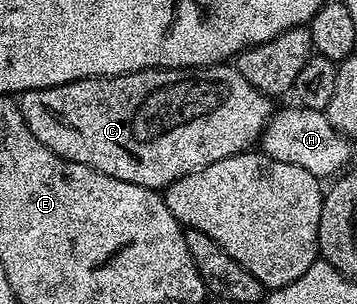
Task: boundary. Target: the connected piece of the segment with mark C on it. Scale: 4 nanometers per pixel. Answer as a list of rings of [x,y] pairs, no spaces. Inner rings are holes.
[[[234,65],[134,71],[131,75],[77,79],[64,85],[23,91],[20,95],[22,116],[28,129],[52,153],[88,165],[108,177],[151,189],[165,189],[188,173],[251,150],[270,123],[270,103],[267,96],[240,77]]]

